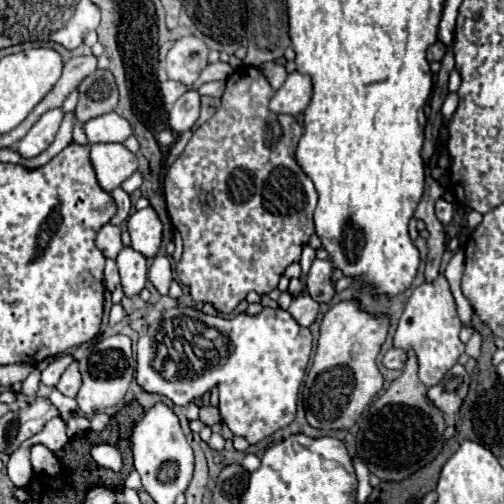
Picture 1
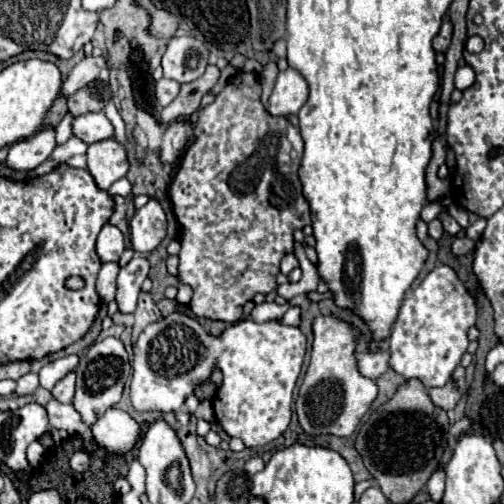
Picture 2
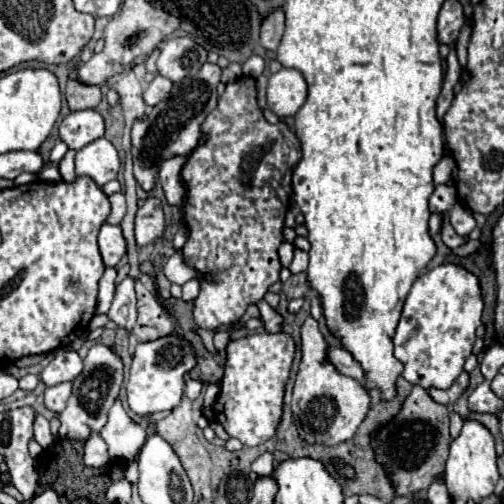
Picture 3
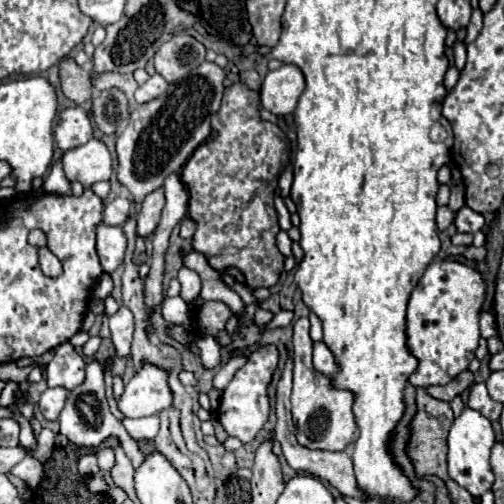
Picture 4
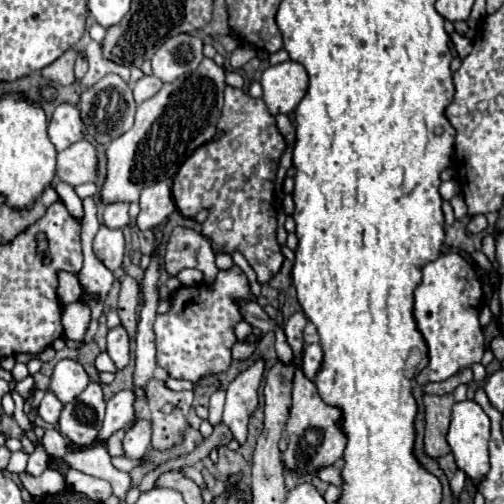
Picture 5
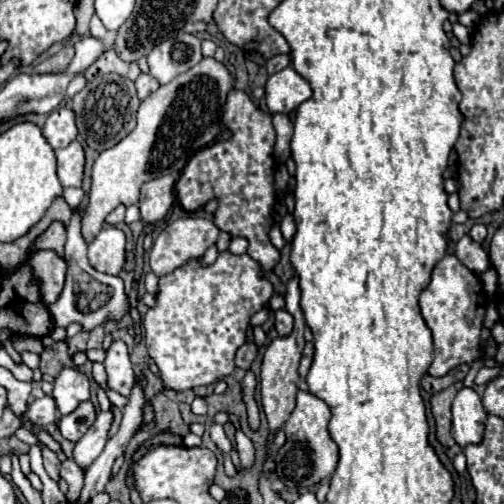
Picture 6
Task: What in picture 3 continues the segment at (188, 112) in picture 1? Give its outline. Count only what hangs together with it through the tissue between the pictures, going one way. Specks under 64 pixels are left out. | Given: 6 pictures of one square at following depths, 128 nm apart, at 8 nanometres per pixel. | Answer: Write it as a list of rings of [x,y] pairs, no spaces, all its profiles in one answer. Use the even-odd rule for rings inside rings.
[[[174,156],[172,160],[166,160],[160,168],[160,186],[164,190],[164,196],[166,196],[166,202],[170,206],[176,206],[176,208],[182,208],[184,204],[184,194],[186,194],[186,188],[184,188],[184,182],[180,178],[180,170],[182,170],[182,164],[184,164],[186,158],[182,156]]]

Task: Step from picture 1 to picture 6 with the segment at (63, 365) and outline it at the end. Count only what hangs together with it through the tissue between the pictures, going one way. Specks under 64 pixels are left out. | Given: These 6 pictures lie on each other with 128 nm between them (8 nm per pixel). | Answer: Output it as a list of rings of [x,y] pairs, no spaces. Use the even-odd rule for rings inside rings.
[[[64,368],[60,376],[54,380],[54,392],[52,398],[56,400],[56,406],[62,416],[72,414],[82,402],[90,398],[90,384],[88,376],[80,370]]]

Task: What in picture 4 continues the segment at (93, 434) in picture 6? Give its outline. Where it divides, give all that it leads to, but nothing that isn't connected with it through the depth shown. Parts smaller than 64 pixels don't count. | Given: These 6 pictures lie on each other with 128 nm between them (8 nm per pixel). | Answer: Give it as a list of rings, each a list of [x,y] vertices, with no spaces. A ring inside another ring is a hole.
[[[144,364],[118,398],[118,410],[126,418],[152,416],[170,406],[172,392],[168,388],[168,374],[152,364]]]

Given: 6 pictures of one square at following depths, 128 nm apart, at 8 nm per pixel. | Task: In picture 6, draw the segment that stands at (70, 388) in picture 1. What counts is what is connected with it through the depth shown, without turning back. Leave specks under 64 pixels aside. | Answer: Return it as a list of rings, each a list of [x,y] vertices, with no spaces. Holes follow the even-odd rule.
[[[44,396],[26,406],[24,420],[26,420],[26,424],[44,428],[44,426],[54,424],[56,414],[58,414],[58,408],[56,408],[56,402],[52,400],[52,396]]]

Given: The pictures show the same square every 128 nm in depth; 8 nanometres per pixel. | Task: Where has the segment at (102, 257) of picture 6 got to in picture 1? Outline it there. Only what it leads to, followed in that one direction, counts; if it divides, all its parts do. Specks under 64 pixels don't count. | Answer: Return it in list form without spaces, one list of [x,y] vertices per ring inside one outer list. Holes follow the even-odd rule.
[[[114,224],[102,226],[96,236],[96,248],[106,258],[116,258],[120,254],[120,250],[124,248],[122,240],[120,240],[120,226],[114,226]]]

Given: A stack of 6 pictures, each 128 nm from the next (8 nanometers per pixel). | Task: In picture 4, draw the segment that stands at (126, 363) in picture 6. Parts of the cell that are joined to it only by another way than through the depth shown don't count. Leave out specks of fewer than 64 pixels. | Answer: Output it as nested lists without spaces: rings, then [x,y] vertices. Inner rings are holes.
[[[120,306],[120,310],[114,316],[110,316],[110,336],[118,358],[130,354],[132,334],[134,334],[134,316],[126,306]]]

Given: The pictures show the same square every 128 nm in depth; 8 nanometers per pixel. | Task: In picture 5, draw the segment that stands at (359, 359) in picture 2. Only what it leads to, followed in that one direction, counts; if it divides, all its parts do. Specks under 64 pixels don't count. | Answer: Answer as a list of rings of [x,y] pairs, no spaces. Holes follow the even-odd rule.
[[[308,344],[304,348],[304,354],[302,354],[302,372],[304,372],[304,376],[314,380],[316,374],[318,374],[320,362],[322,362],[322,348],[320,348],[320,344]]]

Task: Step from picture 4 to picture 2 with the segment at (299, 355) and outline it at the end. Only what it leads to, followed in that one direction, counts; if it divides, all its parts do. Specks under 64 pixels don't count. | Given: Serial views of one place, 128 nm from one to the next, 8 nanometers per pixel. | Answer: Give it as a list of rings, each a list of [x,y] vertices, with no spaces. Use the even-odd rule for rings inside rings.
[[[318,316],[312,322],[314,342],[310,354],[310,366],[304,374],[302,386],[296,398],[296,414],[302,430],[310,436],[350,436],[360,424],[362,416],[370,410],[378,388],[374,380],[368,380],[356,372],[354,360],[354,338],[356,330],[332,316]]]

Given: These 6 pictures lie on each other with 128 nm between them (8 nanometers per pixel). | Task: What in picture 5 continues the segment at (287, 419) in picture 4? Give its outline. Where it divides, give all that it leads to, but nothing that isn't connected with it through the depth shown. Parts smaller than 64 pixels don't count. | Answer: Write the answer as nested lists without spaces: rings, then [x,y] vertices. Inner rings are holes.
[[[276,328],[276,332],[278,332],[278,336],[276,336],[276,352],[278,352],[278,358],[284,360],[284,364],[288,364],[288,360],[292,358],[292,348],[286,344],[286,338],[284,338],[282,330]],[[328,466],[328,468],[322,468],[318,472],[318,476],[324,480],[324,482],[330,482],[330,484],[336,484],[340,486],[342,484],[342,478],[340,478],[340,470],[334,468],[334,466]]]

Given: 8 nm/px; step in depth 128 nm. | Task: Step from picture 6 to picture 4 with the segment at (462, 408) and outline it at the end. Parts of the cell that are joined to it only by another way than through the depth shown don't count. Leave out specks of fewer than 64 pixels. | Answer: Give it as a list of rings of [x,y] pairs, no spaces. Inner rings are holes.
[[[464,408],[462,414],[454,420],[450,434],[448,434],[448,474],[456,480],[462,488],[466,488],[472,496],[482,496],[492,488],[492,468],[490,468],[490,448],[494,446],[494,430],[486,416],[478,410]]]

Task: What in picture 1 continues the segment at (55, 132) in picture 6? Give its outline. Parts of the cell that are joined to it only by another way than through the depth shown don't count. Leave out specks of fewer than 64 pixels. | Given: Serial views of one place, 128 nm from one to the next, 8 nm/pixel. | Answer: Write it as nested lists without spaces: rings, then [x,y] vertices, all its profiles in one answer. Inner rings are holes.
[[[108,112],[102,116],[90,118],[88,122],[82,124],[82,128],[84,128],[84,134],[90,144],[94,144],[94,142],[124,142],[132,134],[130,124],[116,112]]]

